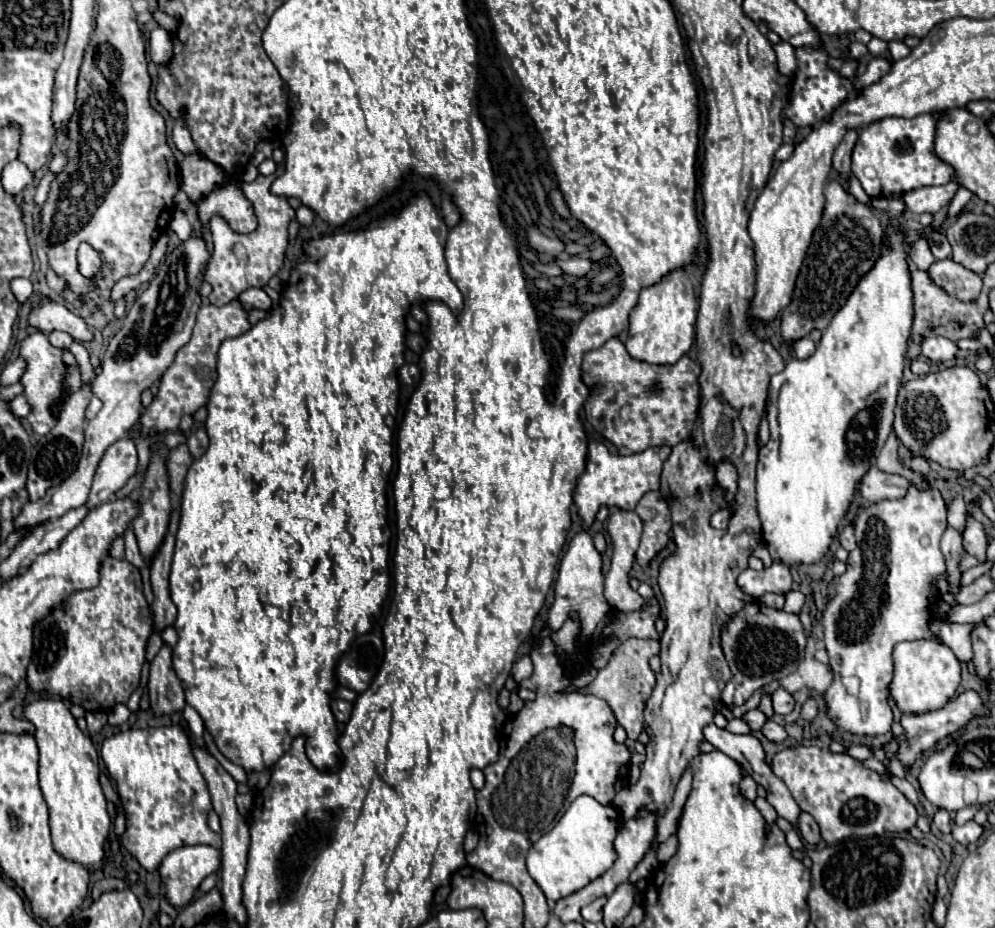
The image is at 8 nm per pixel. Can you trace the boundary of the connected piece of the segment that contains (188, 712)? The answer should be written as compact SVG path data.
M186 706L182 712L184 712L184 720L188 722L188 728L190 728L190 734L192 734L192 738L196 740L196 744L204 746L204 740L202 740L204 722L202 722L200 714L198 714L198 712L196 712L192 706Z

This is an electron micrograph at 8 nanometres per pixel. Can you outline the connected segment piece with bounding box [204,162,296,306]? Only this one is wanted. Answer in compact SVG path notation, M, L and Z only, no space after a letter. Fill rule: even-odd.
M284 162L278 164L278 170L274 174L258 176L254 182L242 184L244 196L252 202L256 218L258 218L256 232L252 232L248 236L236 234L230 230L230 226L222 218L214 216L210 220L214 254L212 254L210 264L206 268L206 274L204 274L204 280L212 286L212 294L208 296L210 304L224 306L224 304L236 300L238 294L248 290L248 288L264 288L268 284L268 280L280 270L282 260L284 260L284 252L288 246L288 224L290 224L292 216L296 214L294 208L288 204L286 196L276 196L270 192L272 182L280 174L284 174Z

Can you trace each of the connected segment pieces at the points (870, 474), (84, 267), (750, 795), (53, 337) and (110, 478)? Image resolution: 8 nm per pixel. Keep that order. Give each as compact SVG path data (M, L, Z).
M872 466L860 480L860 494L870 500L878 502L884 498L902 498L908 490L908 480L898 474L886 474Z
M82 242L78 248L78 272L92 280L104 268L104 258L98 250L94 250L88 242Z
M744 776L742 782L740 782L740 790L742 790L742 796L748 798L748 800L756 800L756 782L750 778L750 776Z
M50 332L50 334L48 334L48 340L50 340L52 346L56 346L56 348L60 348L60 350L68 350L70 344L74 342L72 336L68 336L66 332Z
M120 438L114 444L110 444L96 468L94 484L86 506L96 508L108 502L108 498L114 492L118 492L128 482L130 476L136 474L136 466L138 456L132 438Z

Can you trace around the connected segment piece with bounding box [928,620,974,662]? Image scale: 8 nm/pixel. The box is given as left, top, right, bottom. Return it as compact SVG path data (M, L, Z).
M930 620L928 624L932 636L940 638L944 644L948 644L956 658L960 662L970 662L972 660L972 642L970 642L970 632L974 624L946 624L942 620Z

